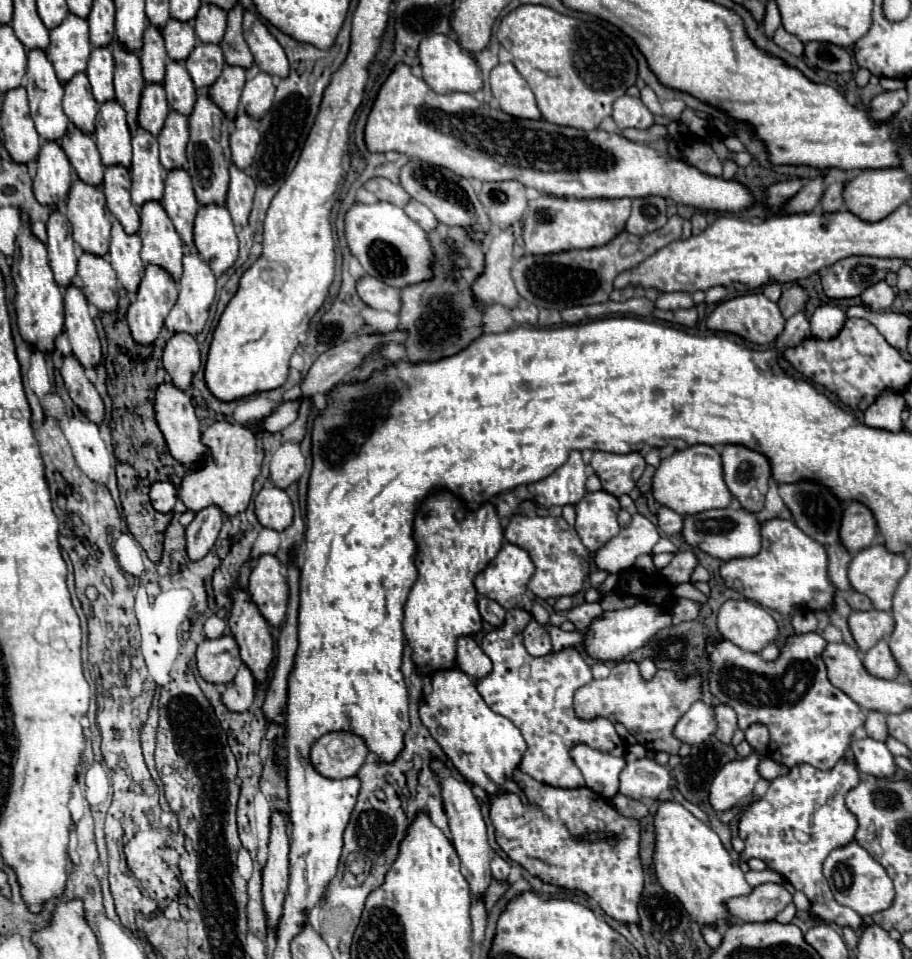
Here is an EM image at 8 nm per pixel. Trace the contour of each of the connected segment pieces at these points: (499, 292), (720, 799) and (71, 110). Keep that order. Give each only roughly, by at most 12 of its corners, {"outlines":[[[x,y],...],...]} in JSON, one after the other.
{"outlines":[[[524,219],[486,247],[486,271],[472,287],[486,305],[514,309],[520,299],[510,267]],[[764,753],[726,763],[710,785],[714,811],[754,791]],[[76,73],[64,83],[64,113],[92,133],[98,101],[88,77]]]}

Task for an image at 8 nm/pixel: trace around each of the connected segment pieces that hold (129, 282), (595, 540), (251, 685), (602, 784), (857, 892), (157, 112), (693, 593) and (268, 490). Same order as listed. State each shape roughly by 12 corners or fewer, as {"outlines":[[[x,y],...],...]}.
{"outlines":[[[112,223],[108,259],[134,293],[144,275],[140,237]],[[608,491],[576,503],[576,533],[588,551],[618,535],[620,503]],[[246,665],[227,685],[222,701],[240,713],[252,705],[256,681]],[[584,743],[570,757],[586,787],[610,799],[618,793],[624,757]],[[856,841],[822,871],[840,905],[862,917],[894,899],[884,867]],[[146,83],[138,125],[158,135],[168,103],[162,83]],[[680,583],[674,587],[676,597],[692,599],[700,605],[706,603],[706,595],[692,583]],[[268,485],[256,499],[262,527],[284,531],[292,523],[292,501]]]}

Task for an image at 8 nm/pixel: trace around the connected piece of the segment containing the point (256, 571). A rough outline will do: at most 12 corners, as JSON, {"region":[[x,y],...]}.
{"region":[[262,555],[248,591],[264,619],[280,627],[288,581],[276,555]]}

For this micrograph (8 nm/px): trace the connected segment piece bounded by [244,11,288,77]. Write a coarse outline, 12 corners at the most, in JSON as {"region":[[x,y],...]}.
{"region":[[252,11],[244,39],[262,71],[288,75],[284,49]]}

